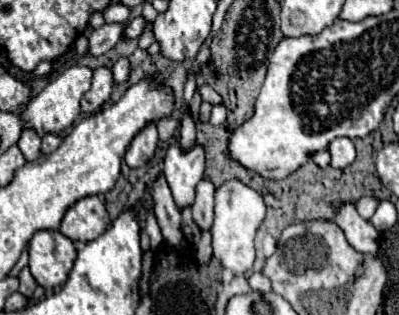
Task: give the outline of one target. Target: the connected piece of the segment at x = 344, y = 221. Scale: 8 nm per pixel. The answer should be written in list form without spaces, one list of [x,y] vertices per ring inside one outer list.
[[[353,204],[339,206],[333,222],[337,222],[337,226],[341,226],[349,244],[355,250],[361,250],[361,252],[367,252],[367,254],[375,254],[379,250],[379,244],[377,244],[379,234],[375,232],[375,228],[369,220],[359,216],[359,212]]]

